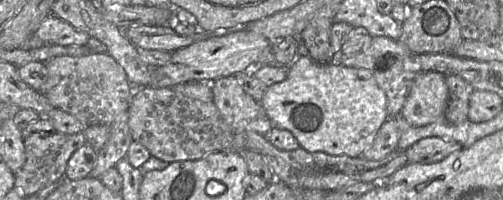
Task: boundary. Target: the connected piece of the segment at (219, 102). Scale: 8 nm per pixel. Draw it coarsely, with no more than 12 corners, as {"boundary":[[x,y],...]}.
{"boundary":[[236,76],[215,80],[213,102],[235,134],[266,137],[261,103]]}

